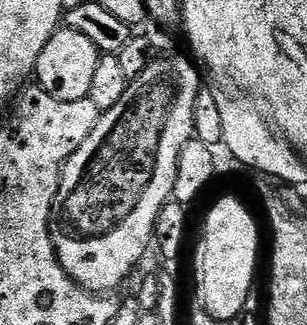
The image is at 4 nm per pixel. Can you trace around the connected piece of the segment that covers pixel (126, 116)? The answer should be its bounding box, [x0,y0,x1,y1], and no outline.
[49,52,203,295]

